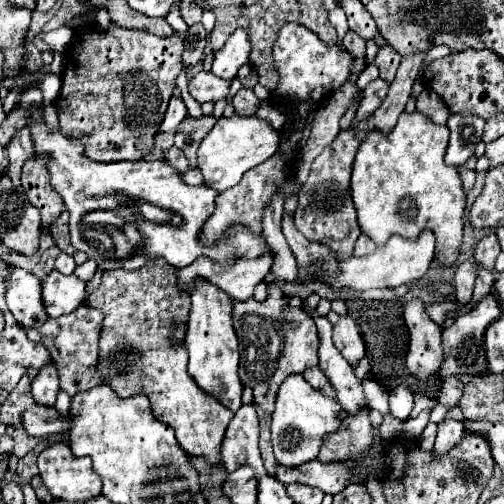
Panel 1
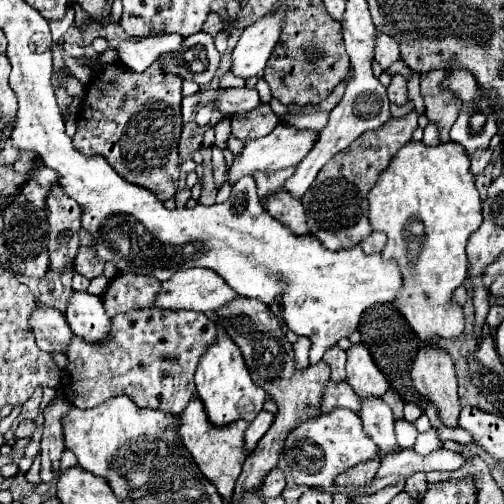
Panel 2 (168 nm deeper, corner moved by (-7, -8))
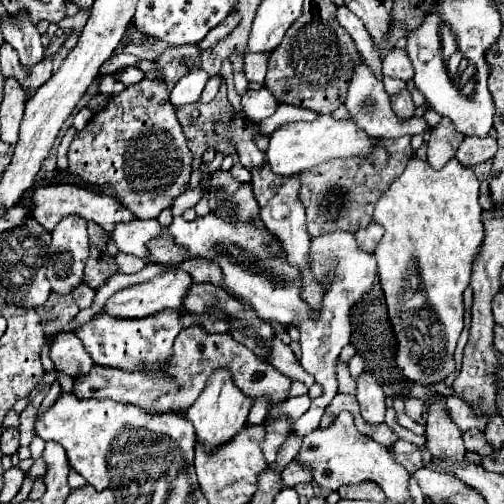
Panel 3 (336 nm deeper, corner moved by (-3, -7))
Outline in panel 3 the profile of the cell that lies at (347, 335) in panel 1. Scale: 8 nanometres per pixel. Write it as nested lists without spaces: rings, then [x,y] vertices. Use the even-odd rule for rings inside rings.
[[[372,373],[360,375],[356,399],[360,403],[360,413],[366,423],[370,423],[370,425],[384,423],[384,415],[386,415],[384,391]]]

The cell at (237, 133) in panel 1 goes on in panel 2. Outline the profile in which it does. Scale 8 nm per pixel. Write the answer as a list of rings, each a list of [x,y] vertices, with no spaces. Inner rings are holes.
[[[278,124],[268,136],[264,138],[254,138],[254,140],[246,140],[242,152],[238,156],[234,156],[232,166],[228,170],[230,176],[230,184],[236,184],[236,180],[240,180],[246,174],[256,174],[256,172],[276,172],[288,166],[296,166],[302,162],[302,158],[312,150],[314,142],[318,140],[318,132],[314,130],[296,130],[290,124]]]

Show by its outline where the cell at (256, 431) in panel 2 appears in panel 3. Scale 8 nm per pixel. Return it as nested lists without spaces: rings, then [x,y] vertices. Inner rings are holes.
[[[308,393],[306,395],[300,395],[300,397],[290,397],[286,403],[282,403],[278,409],[276,409],[276,413],[278,415],[286,415],[286,417],[290,417],[292,421],[296,421],[300,415],[304,415],[308,409],[310,409],[310,403],[312,403],[312,399],[308,397]]]

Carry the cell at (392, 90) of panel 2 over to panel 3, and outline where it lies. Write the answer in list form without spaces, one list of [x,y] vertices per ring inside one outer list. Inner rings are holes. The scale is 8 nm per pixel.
[[[406,89],[400,91],[398,95],[392,95],[390,101],[392,101],[392,109],[394,109],[394,113],[398,117],[402,117],[402,119],[412,119],[414,117],[414,109],[416,107],[414,107],[412,97],[410,97],[410,93]]]

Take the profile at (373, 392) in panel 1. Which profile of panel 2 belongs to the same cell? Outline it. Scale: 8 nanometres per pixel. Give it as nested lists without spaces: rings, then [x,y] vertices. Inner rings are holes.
[[[398,418],[394,422],[394,430],[396,430],[396,440],[402,448],[412,448],[414,442],[416,442],[416,436],[418,436],[418,430],[412,422],[408,422],[406,418]]]

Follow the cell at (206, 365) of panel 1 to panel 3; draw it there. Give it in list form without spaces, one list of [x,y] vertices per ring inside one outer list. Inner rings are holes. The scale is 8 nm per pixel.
[[[218,369],[210,375],[206,389],[200,393],[200,397],[194,401],[194,405],[186,411],[186,419],[194,425],[196,437],[204,451],[214,451],[216,447],[232,441],[236,433],[246,425],[248,411],[252,407],[252,399],[246,397],[228,375],[226,369]]]

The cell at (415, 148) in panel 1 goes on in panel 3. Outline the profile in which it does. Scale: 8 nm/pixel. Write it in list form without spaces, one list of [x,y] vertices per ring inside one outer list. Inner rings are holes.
[[[412,157],[406,171],[376,203],[374,221],[384,227],[384,237],[374,255],[378,259],[378,275],[386,295],[388,317],[396,335],[396,365],[408,381],[438,385],[456,369],[454,349],[464,329],[462,293],[470,285],[472,263],[484,241],[478,189],[480,183],[472,169],[460,165],[456,159],[450,159],[446,167],[436,171],[426,161]]]

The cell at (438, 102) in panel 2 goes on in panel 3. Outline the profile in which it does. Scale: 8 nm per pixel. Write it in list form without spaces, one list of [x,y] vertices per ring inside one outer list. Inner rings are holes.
[[[442,119],[438,127],[432,127],[430,141],[428,141],[428,163],[434,169],[444,167],[454,155],[458,146],[463,141],[464,135],[452,127],[452,121]]]

